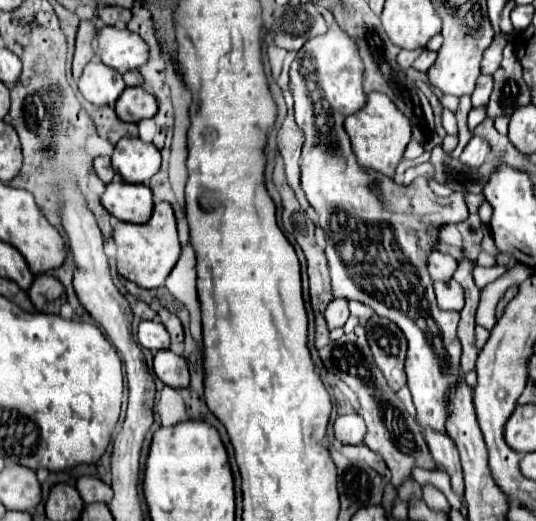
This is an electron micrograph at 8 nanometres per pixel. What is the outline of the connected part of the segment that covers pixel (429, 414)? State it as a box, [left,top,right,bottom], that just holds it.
[290,26,468,434]

